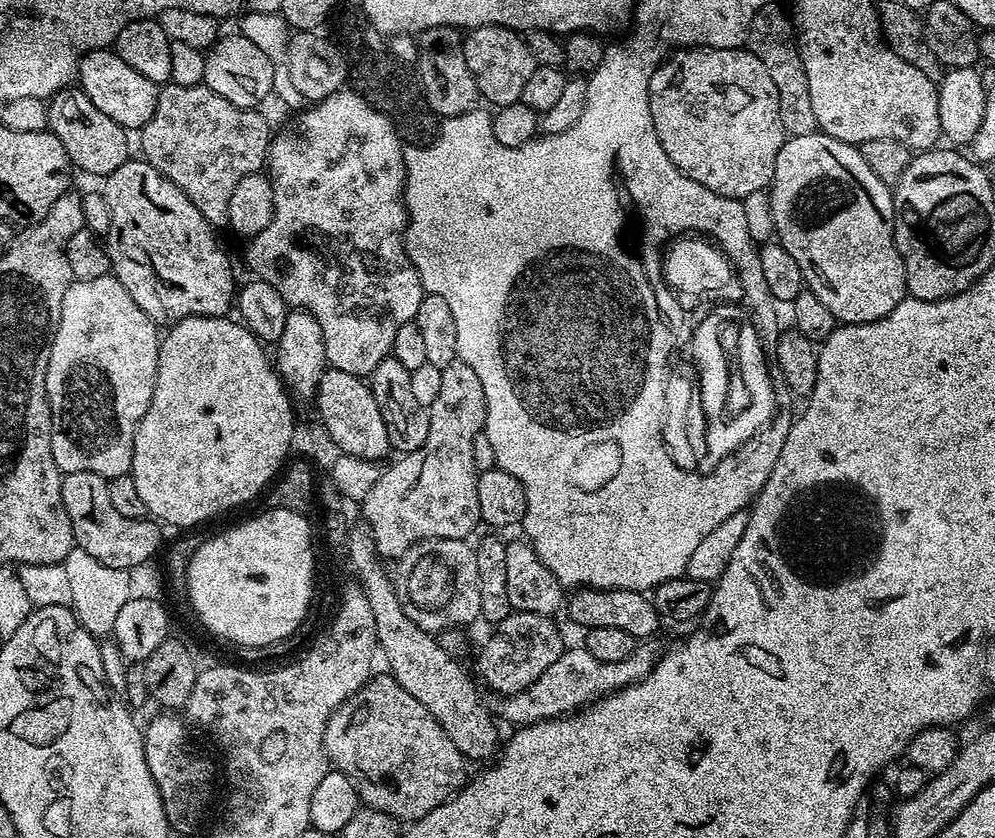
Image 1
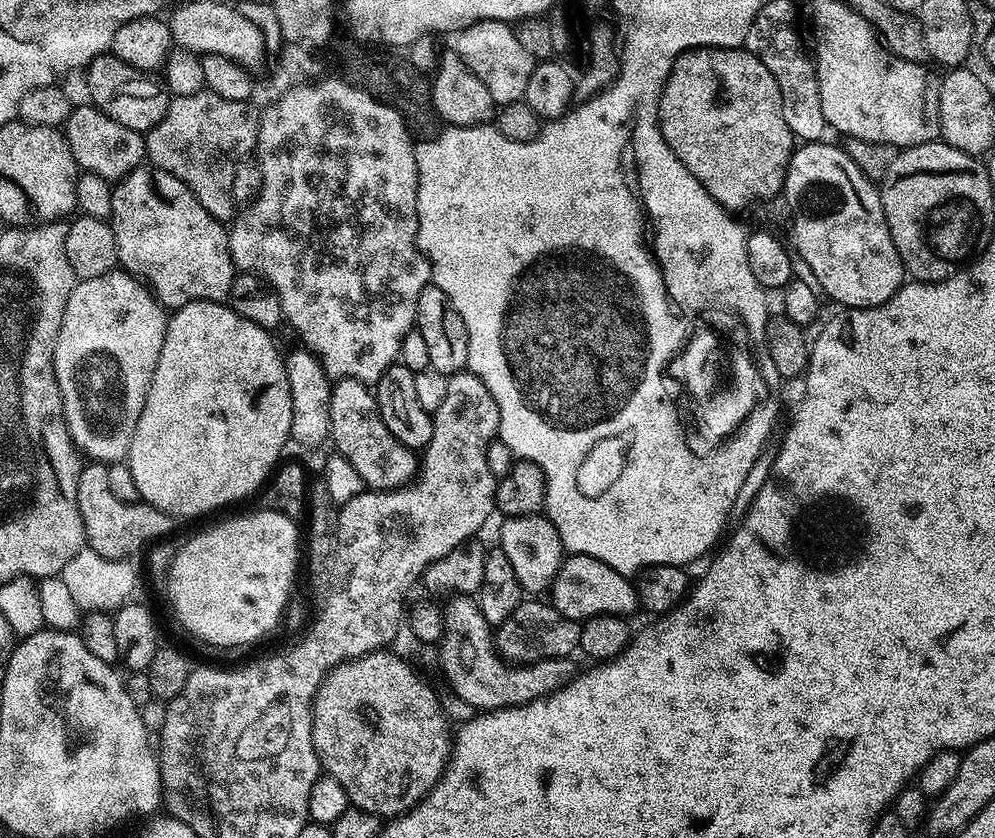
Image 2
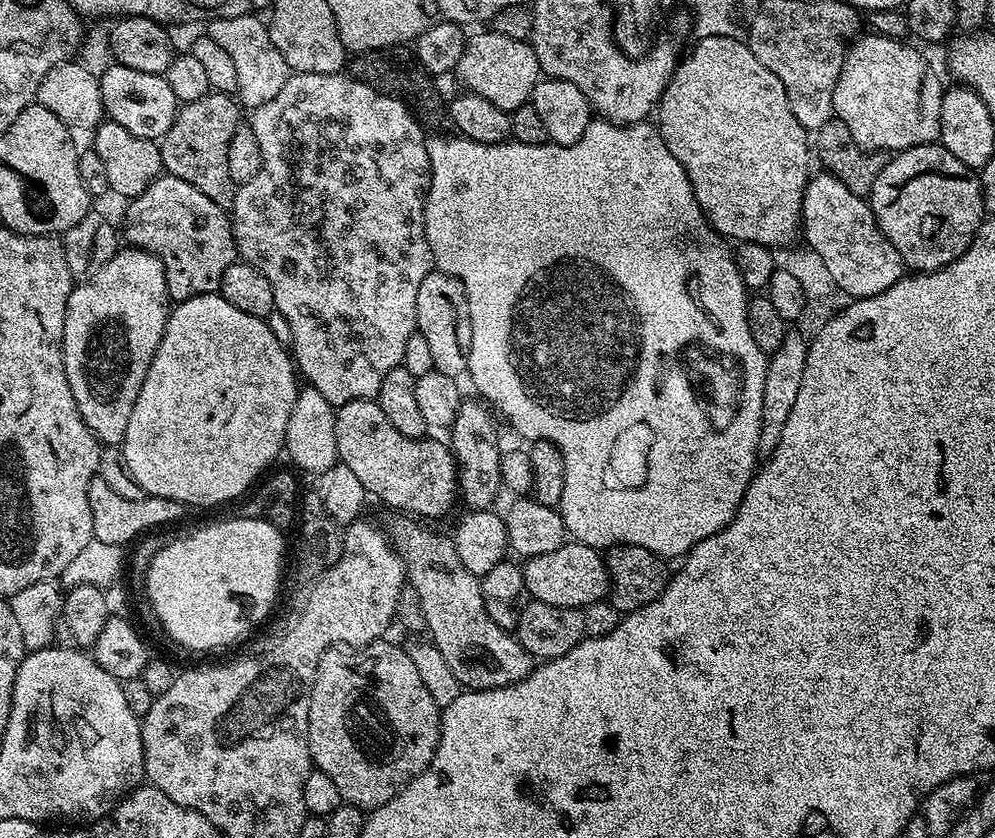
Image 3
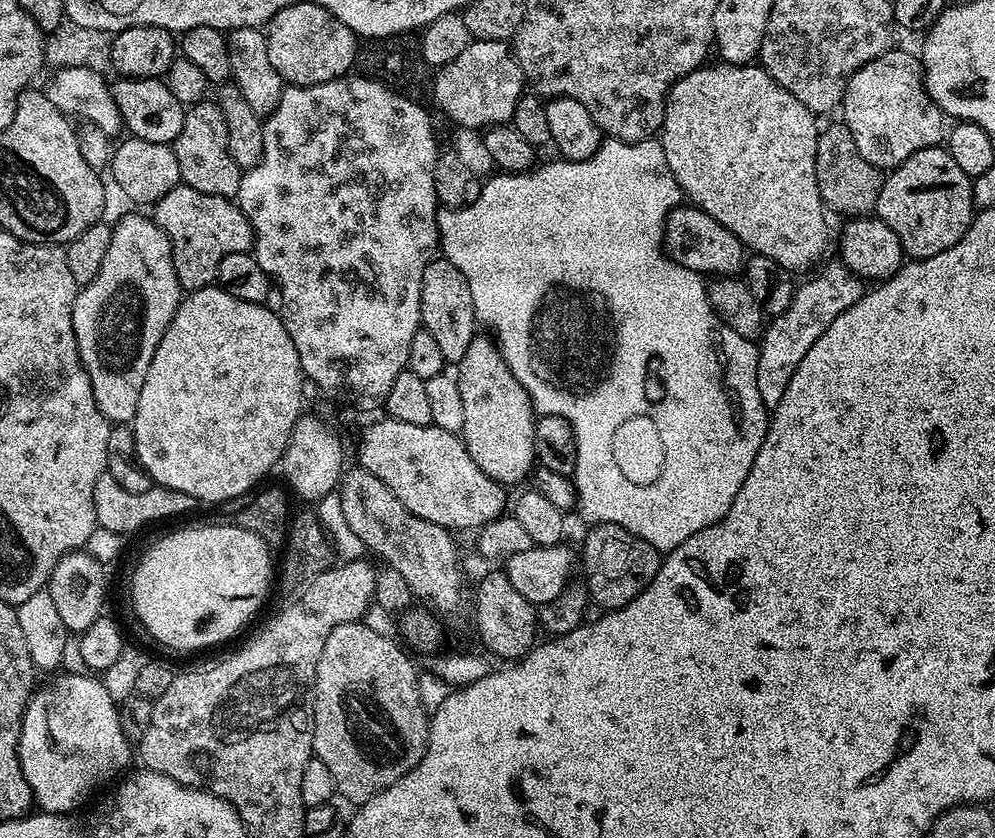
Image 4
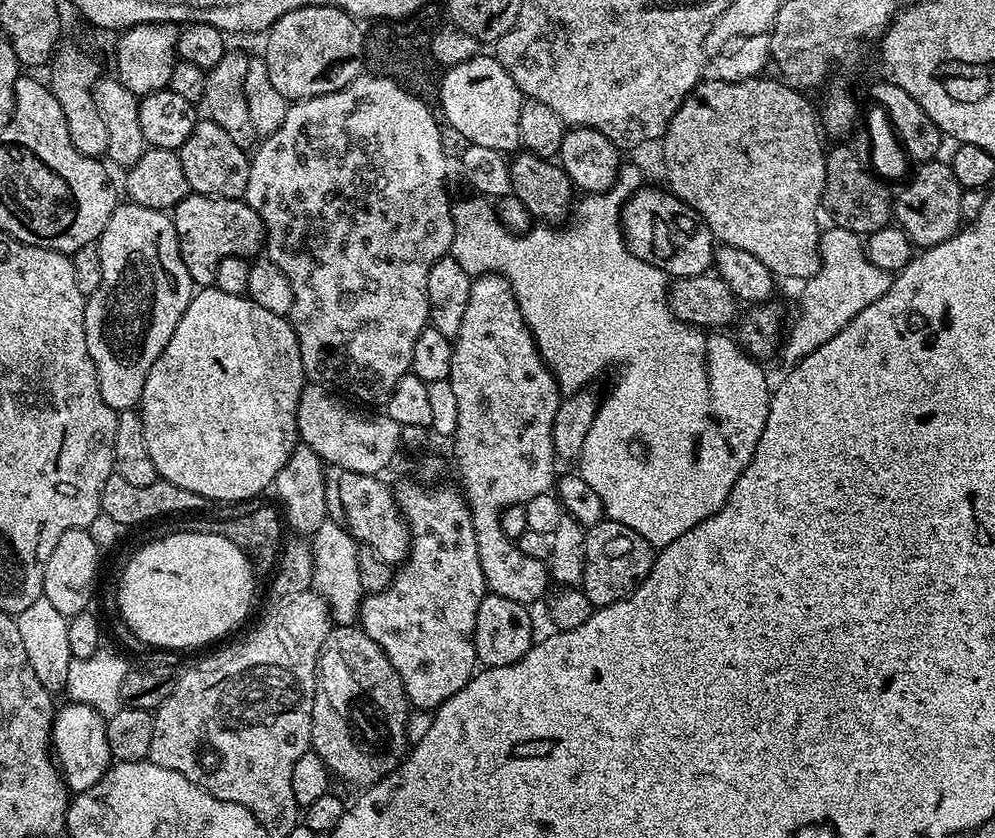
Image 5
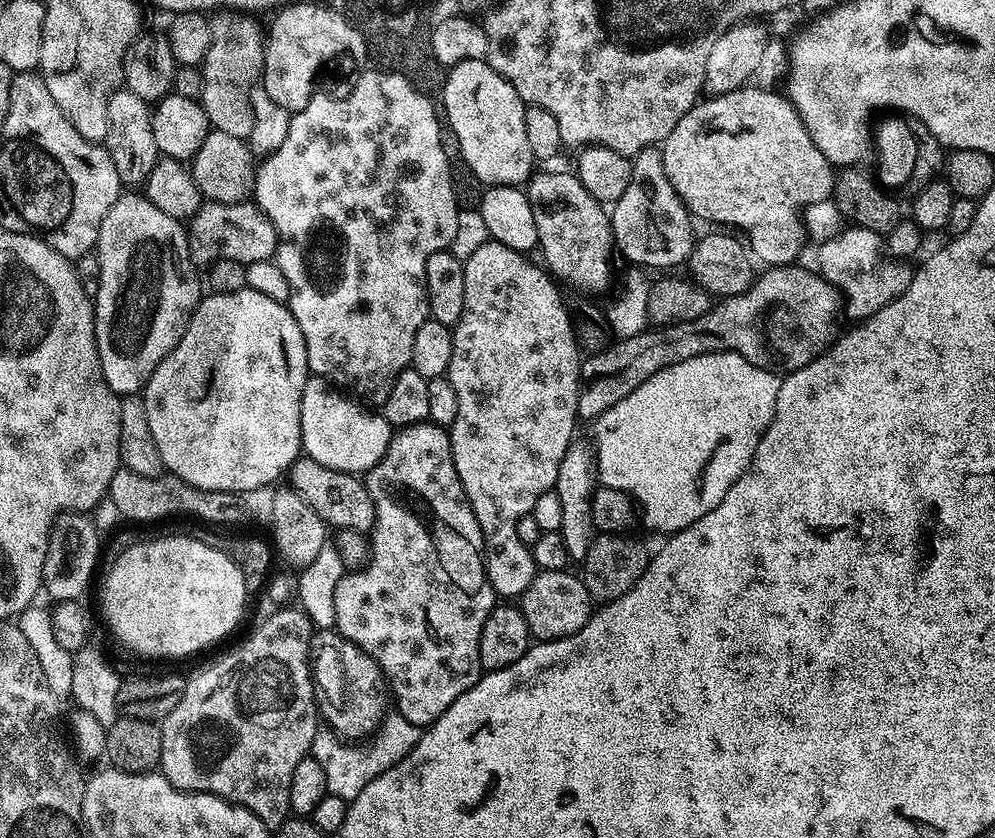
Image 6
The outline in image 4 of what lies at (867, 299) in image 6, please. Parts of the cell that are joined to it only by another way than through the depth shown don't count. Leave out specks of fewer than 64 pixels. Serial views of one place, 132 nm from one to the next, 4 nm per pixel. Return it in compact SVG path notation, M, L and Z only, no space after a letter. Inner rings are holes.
M834 260L816 278L793 291L790 306L786 306L781 316L771 317L758 344L760 357L756 371L758 394L762 394L765 408L771 410L782 402L782 394L786 394L786 386L790 386L790 378L794 370L798 370L802 358L806 358L810 346L822 338L826 326L830 326L838 314L850 310L850 306L860 300L863 292L864 284L860 277L841 261Z

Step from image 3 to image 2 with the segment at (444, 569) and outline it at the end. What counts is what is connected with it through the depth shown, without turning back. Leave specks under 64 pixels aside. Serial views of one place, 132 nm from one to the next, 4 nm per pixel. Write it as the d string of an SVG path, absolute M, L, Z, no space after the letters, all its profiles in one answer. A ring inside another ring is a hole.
M456 594L453 600L443 605L444 635L440 637L438 651L440 651L440 668L448 679L448 688L460 699L475 708L475 710L491 710L494 708L515 708L518 704L529 704L532 700L540 700L551 692L563 687L572 679L574 669L572 660L533 660L513 666L497 651L494 643L493 625L486 622L480 612L480 605L471 595Z

